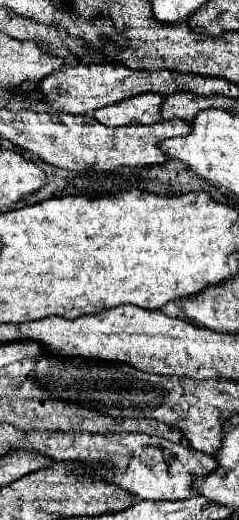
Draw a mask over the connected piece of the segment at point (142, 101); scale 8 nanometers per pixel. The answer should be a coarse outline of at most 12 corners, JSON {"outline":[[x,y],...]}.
{"outline":[[159,94],[95,110],[105,126],[161,122]]}

